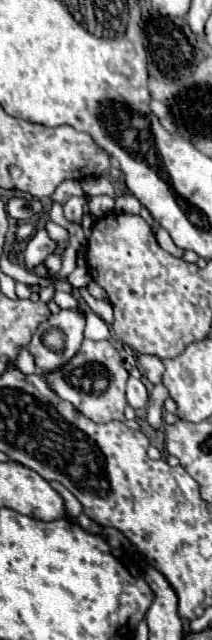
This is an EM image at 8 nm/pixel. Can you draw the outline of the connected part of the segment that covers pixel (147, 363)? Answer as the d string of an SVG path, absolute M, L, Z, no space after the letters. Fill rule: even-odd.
M138 356L138 364L140 364L142 374L144 374L152 384L158 384L158 382L162 380L162 374L164 374L164 364L162 364L162 360L158 360L156 356Z

